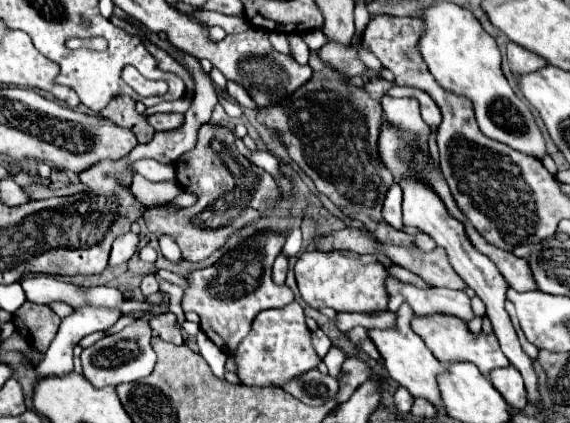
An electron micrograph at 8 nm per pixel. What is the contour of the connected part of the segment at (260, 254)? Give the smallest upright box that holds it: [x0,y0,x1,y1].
[181,229,293,371]

